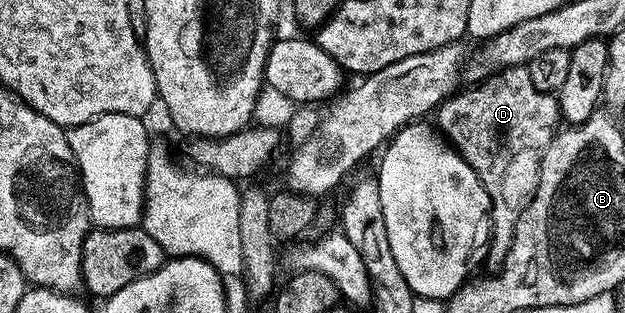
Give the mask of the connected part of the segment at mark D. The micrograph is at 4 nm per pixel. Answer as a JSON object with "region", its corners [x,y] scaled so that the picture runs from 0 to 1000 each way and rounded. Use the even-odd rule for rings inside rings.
{"region":[[[842,211],[806,217],[747,278],[754,281],[730,291],[702,335],[699,409],[750,518],[786,636],[786,776],[779,786],[776,856],[792,875],[814,812],[830,690],[859,607],[869,495],[898,396],[894,323],[883,297],[853,275]]]}

